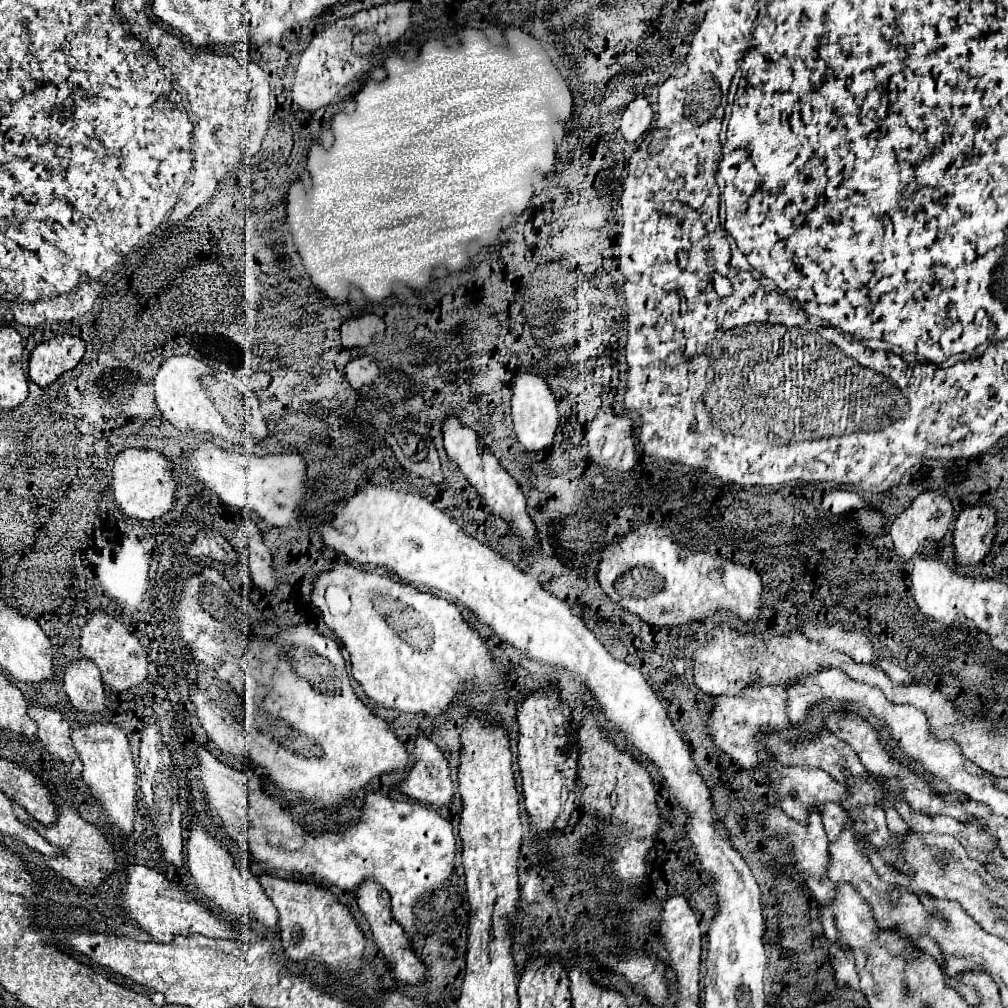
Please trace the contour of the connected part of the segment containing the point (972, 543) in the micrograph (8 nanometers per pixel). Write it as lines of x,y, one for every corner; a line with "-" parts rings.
987,506
965,508
953,530
955,564
969,566
985,558
995,536
995,512

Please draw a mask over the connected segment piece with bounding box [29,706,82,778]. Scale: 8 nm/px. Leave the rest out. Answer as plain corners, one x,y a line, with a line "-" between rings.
31,706
31,720
39,726
39,740
44,748
62,762
73,778
81,776
82,762
70,738
70,724
58,710

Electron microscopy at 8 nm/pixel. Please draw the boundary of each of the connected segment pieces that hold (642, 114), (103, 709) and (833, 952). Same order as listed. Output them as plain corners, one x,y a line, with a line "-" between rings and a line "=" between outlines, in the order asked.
645,96
635,98
623,112
621,118
621,134
627,142
635,142
643,132
649,130
651,122
653,122
653,110
651,104
647,102
=
89,660
73,662
63,676
65,692
75,710
95,720
109,720
107,698
101,684
99,668
=
829,944
829,960
835,970
835,978
839,986
851,986
851,990
859,990
859,976
855,970
853,956
847,948
839,948

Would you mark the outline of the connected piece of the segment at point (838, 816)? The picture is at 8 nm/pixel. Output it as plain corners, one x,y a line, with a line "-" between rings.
825,804
825,808
821,810
821,820
829,836
829,842
833,842
839,834
843,834
843,826
851,822
847,816
849,812
845,812
839,804

